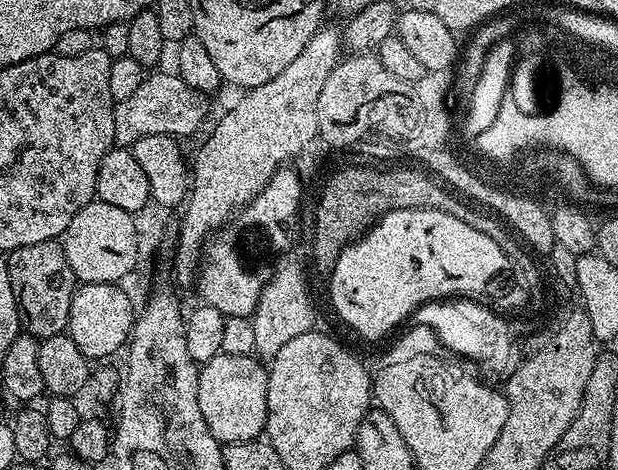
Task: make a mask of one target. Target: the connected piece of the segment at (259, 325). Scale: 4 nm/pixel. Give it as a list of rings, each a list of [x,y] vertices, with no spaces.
[[[290,262],[287,266],[279,265],[274,275],[268,280],[264,292],[260,292],[260,300],[256,304],[252,321],[256,332],[256,348],[254,354],[259,359],[269,360],[293,340],[304,332],[315,329],[314,302],[310,299],[310,290],[306,287],[306,278],[296,263]]]

